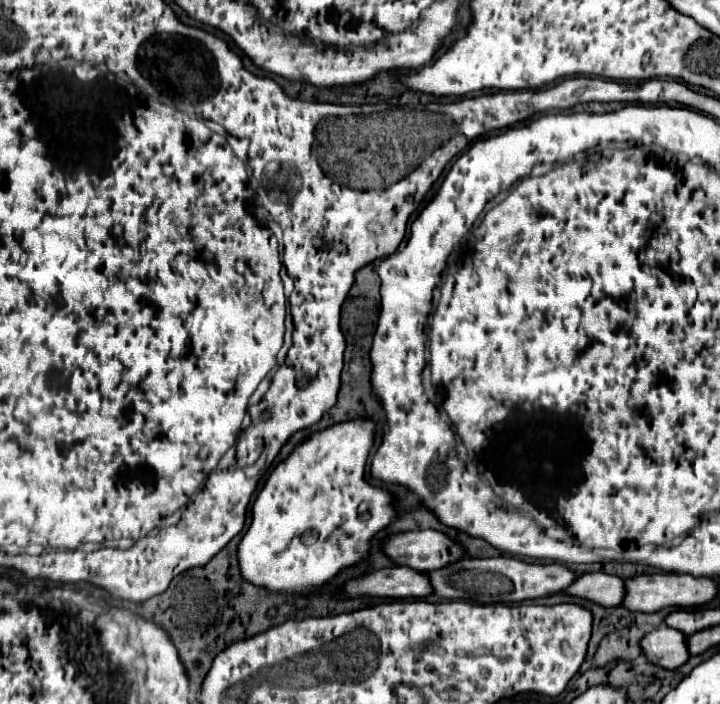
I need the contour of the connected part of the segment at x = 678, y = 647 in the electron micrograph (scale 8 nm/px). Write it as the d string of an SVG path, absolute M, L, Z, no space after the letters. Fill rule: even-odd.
M666 625L644 635L644 639L640 641L640 649L650 663L664 669L678 669L688 661L686 637Z

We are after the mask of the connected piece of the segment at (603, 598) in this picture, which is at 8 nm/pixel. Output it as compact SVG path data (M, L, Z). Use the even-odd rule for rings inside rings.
M594 571L594 573L578 575L564 593L594 601L602 607L618 607L624 599L626 589L620 577L608 575L604 571Z

